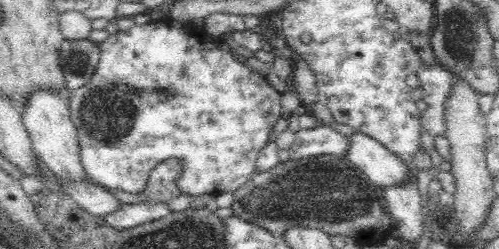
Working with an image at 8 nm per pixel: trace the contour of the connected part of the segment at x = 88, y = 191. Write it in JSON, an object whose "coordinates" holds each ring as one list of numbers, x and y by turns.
{"coordinates":[[82,184,63,185,63,187,80,208,98,217,106,217,108,214,117,213,124,205,111,192,101,186]]}

